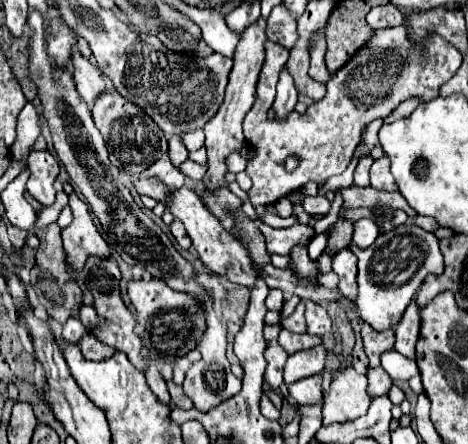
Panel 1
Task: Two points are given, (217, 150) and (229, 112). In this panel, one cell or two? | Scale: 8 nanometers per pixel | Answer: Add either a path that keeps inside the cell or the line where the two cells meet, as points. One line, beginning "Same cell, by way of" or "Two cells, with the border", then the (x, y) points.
Same cell, by way of (220, 144)

